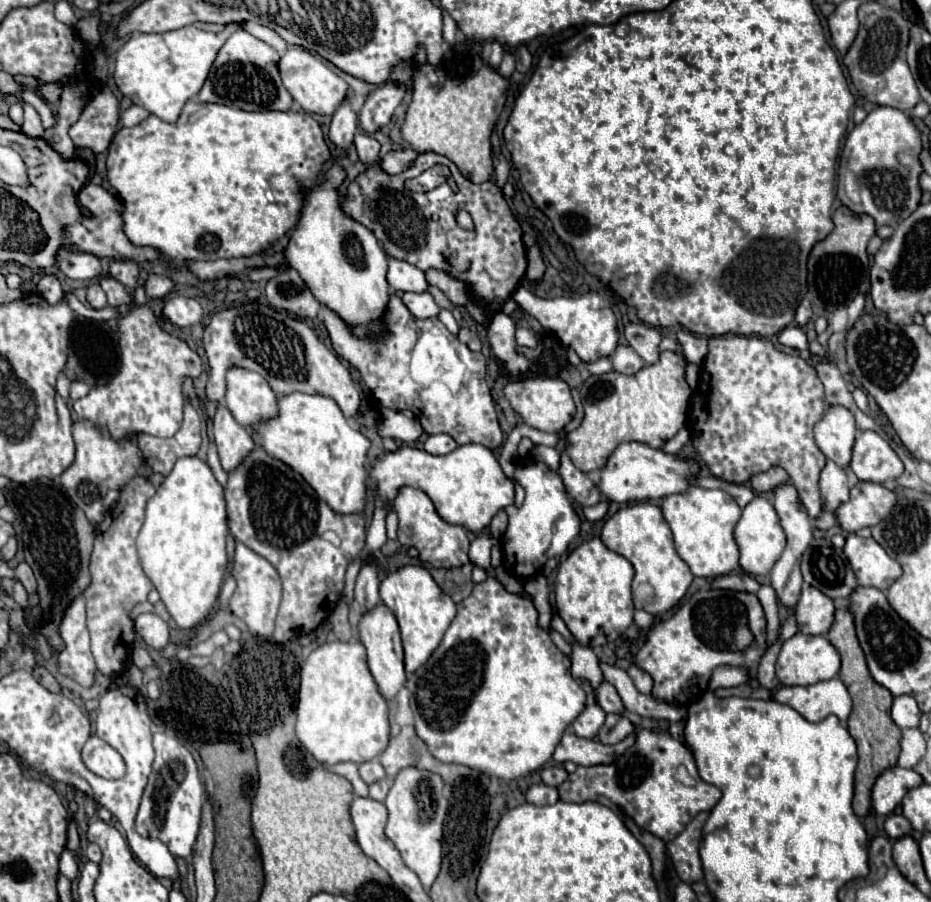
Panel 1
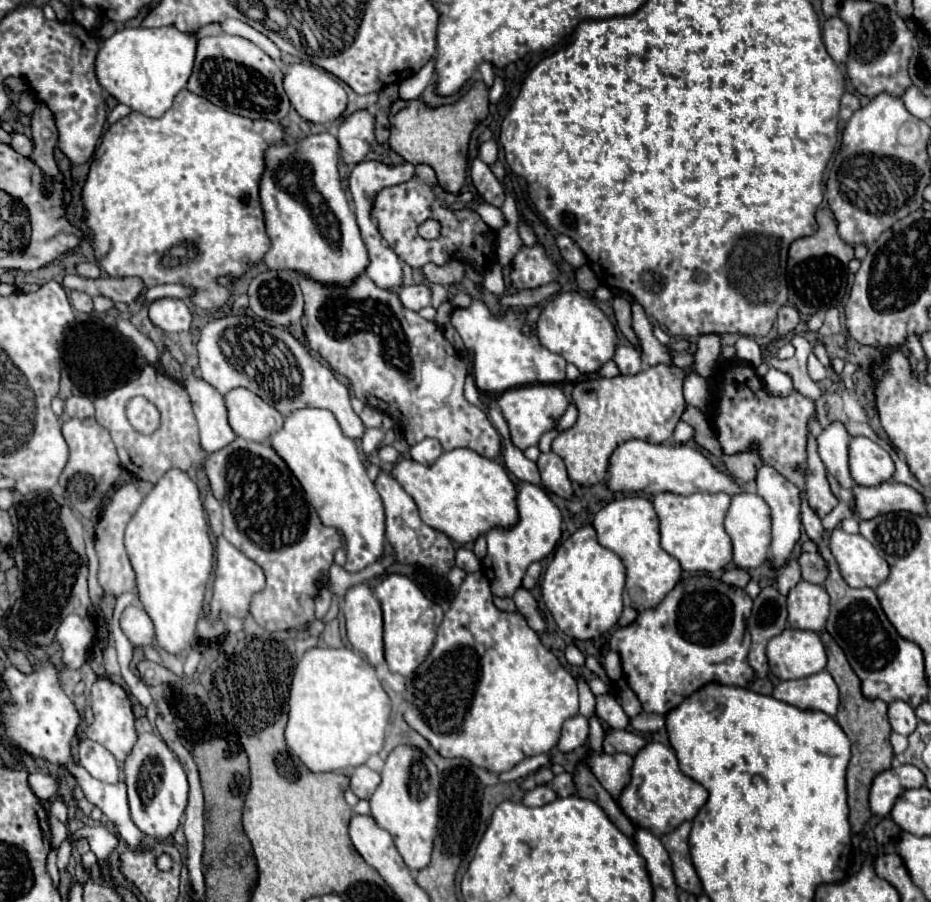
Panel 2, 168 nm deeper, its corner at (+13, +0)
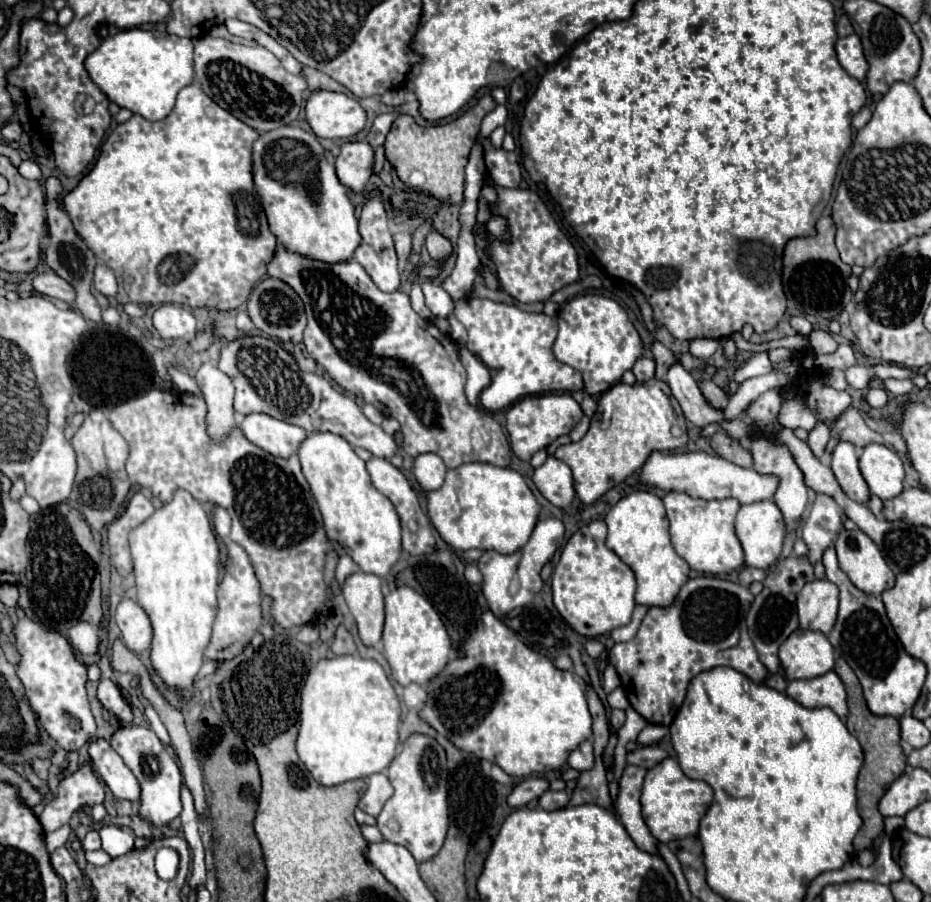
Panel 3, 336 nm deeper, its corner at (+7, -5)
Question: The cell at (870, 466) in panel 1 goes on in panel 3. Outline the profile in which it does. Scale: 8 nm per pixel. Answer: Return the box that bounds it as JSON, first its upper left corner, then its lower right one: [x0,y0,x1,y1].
[860,444,904,498]

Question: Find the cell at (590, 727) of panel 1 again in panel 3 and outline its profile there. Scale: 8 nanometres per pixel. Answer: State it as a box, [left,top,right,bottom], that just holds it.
[568,740,594,772]

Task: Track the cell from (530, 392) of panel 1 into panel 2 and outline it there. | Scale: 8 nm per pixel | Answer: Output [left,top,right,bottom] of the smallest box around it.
[498,385,568,451]

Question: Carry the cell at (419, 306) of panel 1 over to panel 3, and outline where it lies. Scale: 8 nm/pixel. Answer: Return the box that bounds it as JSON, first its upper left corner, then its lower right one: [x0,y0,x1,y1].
[422,282,582,412]

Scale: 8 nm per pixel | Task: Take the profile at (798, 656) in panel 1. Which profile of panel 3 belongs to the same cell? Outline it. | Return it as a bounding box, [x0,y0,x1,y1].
[778,630,834,680]

